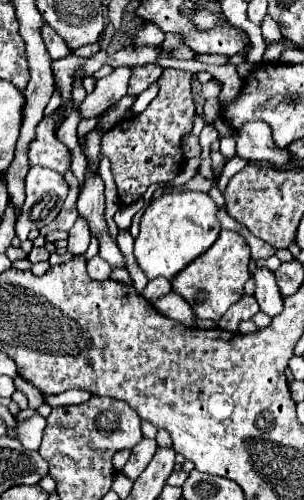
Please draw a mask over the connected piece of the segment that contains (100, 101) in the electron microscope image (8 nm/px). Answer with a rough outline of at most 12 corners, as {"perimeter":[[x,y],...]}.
{"perimeter":[[120,66],[98,80],[96,90],[78,106],[82,120],[126,96],[130,68]]}

